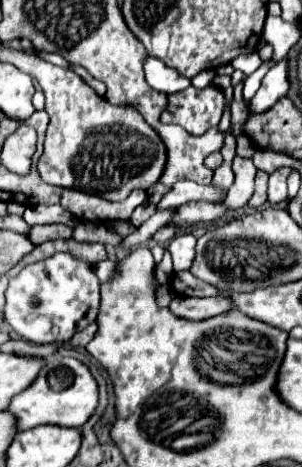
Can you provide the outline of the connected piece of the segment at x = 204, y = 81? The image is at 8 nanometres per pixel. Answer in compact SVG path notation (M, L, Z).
M214 69L201 71L191 79L191 83L194 87L202 89L212 84L215 74Z

